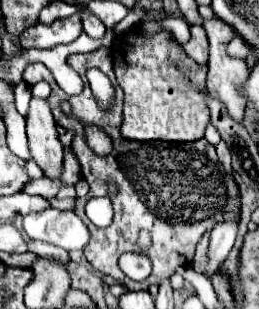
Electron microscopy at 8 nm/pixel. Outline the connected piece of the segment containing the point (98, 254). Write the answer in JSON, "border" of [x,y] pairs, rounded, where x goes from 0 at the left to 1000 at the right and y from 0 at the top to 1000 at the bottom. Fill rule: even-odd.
{"border":[[[390,155],[390,162],[344,168],[344,175],[274,175],[266,207],[328,259],[320,298],[305,307],[266,311],[266,337],[282,356],[274,375],[243,369],[232,350],[232,330],[263,320],[263,307],[228,285],[197,246],[197,233],[166,207],[104,207],[104,220],[89,233],[89,259],[104,272],[181,259],[197,282],[197,304],[181,327],[212,395],[228,408],[243,408],[251,421],[266,421],[266,414],[290,421],[274,485],[290,492],[290,505],[313,531],[313,563],[344,595],[336,641],[297,641],[297,654],[290,654],[290,693],[351,744],[351,783],[328,796],[328,835],[390,887],[413,887],[459,913],[483,913],[483,926],[498,939],[568,939],[583,919],[614,919],[629,900],[653,900],[691,861],[745,848],[768,777],[784,770],[792,751],[822,744],[830,725],[923,706],[923,680],[931,680],[923,602],[915,602],[907,576],[869,557],[861,531],[838,511],[830,472],[815,472],[792,447],[753,453],[753,460],[714,460],[714,466],[707,460],[506,460],[506,453],[467,447],[459,408],[467,408],[475,298],[467,298],[459,272],[444,265],[436,181],[429,181],[421,155]],[[344,220],[382,220],[398,239],[413,239],[444,285],[444,330],[413,362],[382,350],[382,337],[344,285],[344,265],[328,252],[328,233]],[[320,408],[382,408],[390,421],[413,421],[413,434],[429,434],[436,485],[421,505],[382,505],[336,472]],[[421,583],[436,583],[452,595],[452,621],[429,628],[444,699],[436,699],[436,725],[421,738],[375,738],[328,699],[328,660],[359,634],[405,634],[413,628],[405,595]],[[544,744],[583,751],[583,803],[560,803],[560,809],[568,809],[575,841],[591,848],[591,880],[568,906],[529,919],[459,874],[452,841],[475,816],[552,809],[529,790]]]}

